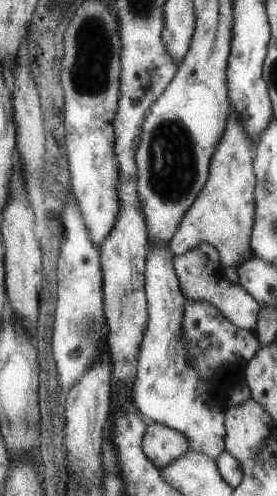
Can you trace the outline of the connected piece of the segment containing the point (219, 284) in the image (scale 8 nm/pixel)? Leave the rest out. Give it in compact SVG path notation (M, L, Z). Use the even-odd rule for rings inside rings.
M202 242L186 253L172 257L172 267L185 299L208 302L213 305L236 329L254 332L260 306L239 286L224 281L223 268L215 247Z

